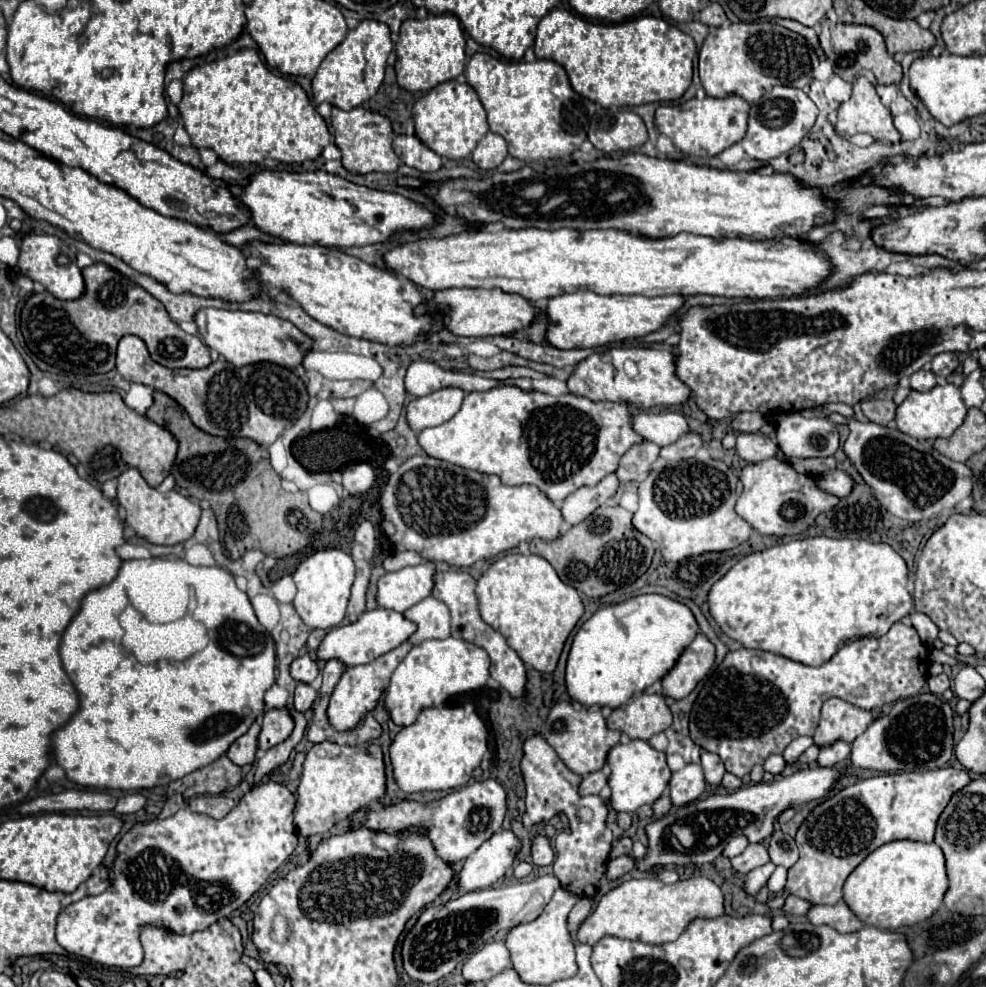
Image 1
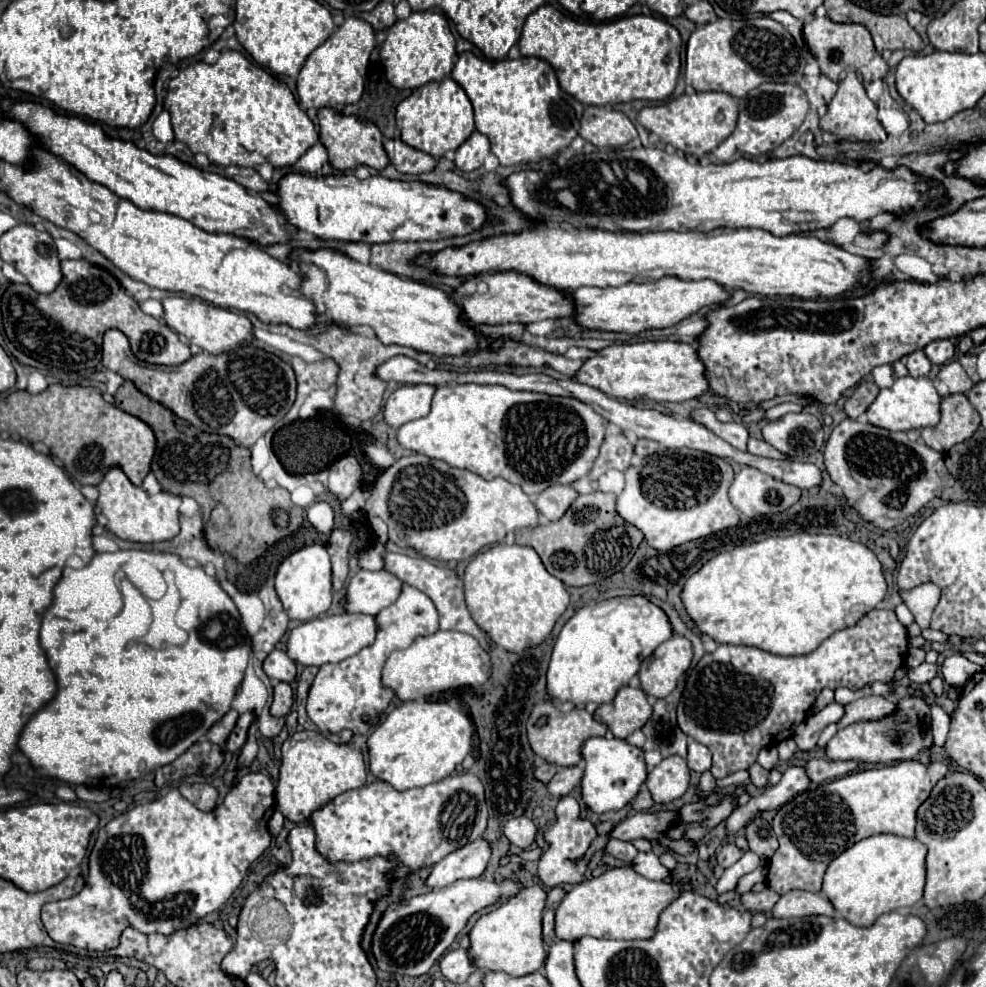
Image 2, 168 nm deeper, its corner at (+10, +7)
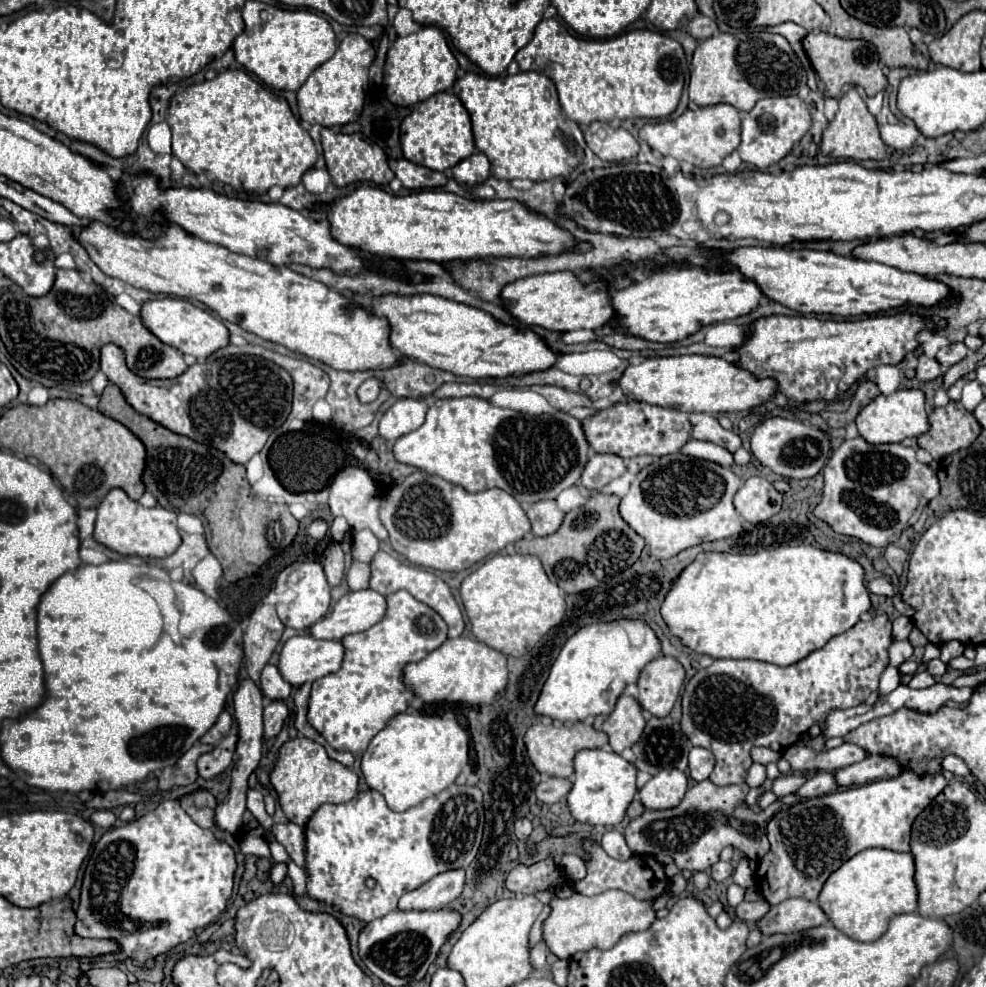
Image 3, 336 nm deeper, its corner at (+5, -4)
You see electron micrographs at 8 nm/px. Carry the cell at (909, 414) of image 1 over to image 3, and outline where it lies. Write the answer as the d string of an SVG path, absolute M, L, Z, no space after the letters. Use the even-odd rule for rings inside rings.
M900 389L892 395L878 395L862 413L856 417L858 433L868 443L900 443L908 437L920 437L930 431L930 421L926 413L926 395L920 389Z

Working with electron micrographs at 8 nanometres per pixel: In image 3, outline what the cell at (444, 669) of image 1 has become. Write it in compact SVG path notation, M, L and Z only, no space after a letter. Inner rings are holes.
M458 637L446 639L438 649L434 649L426 659L418 663L408 663L402 669L404 685L414 693L416 699L424 703L470 703L488 705L506 687L506 655L490 649L488 645Z

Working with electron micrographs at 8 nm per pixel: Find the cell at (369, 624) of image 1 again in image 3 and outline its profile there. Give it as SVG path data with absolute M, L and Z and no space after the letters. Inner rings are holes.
M308 633L290 637L280 653L278 669L290 685L300 687L306 681L316 681L336 673L344 661L344 645L334 639L314 639Z

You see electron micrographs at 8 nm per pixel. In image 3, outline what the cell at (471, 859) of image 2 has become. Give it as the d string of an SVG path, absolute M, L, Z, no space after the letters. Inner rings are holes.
M452 869L450 873L440 873L438 877L432 877L422 887L406 893L400 899L398 909L406 909L406 911L442 909L444 905L450 905L462 893L464 883L466 883L464 869Z

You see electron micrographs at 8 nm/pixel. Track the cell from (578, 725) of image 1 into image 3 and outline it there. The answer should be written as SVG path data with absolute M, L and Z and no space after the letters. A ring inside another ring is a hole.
M534 723L526 731L526 749L528 757L534 763L534 767L552 777L572 777L574 775L574 757L582 749L594 749L594 747L604 747L608 743L608 735L602 731L596 731L594 727L588 727L584 723L574 723L574 725L544 725L544 723Z

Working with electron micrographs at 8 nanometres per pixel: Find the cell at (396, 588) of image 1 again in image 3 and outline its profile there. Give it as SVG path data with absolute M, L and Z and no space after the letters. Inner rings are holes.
M372 589L346 593L328 617L310 627L312 637L342 639L350 633L360 633L386 617L386 597Z

